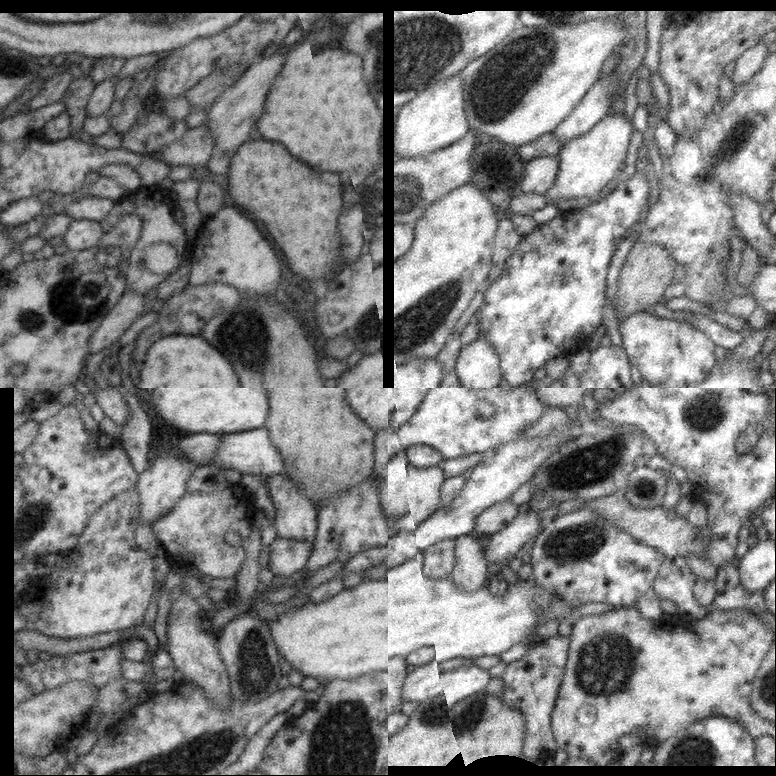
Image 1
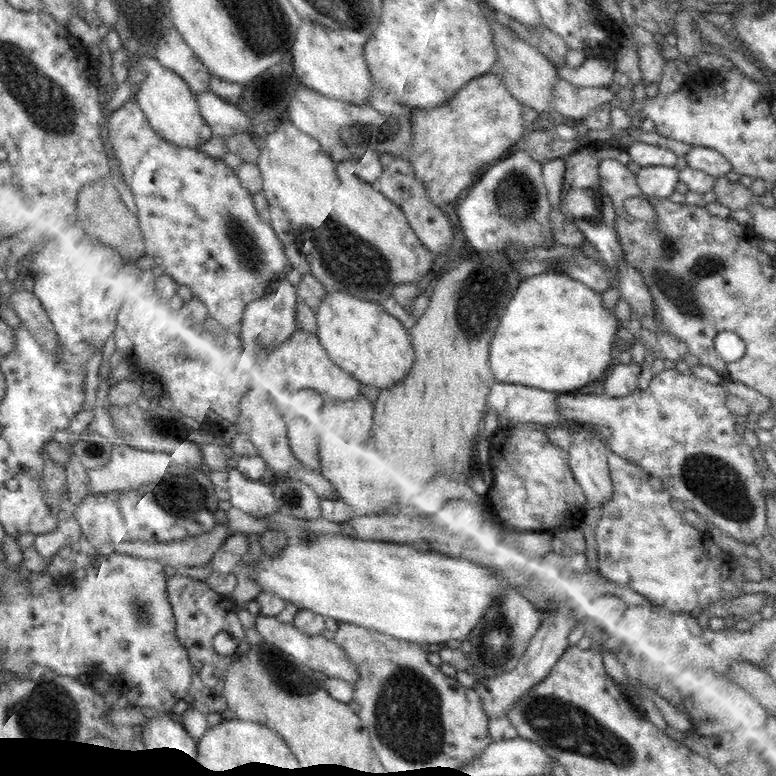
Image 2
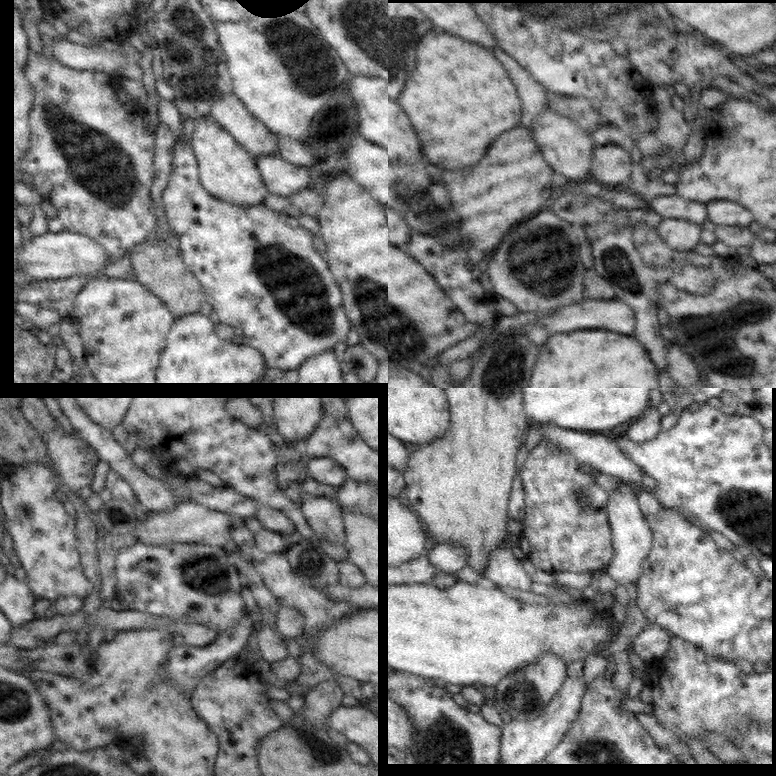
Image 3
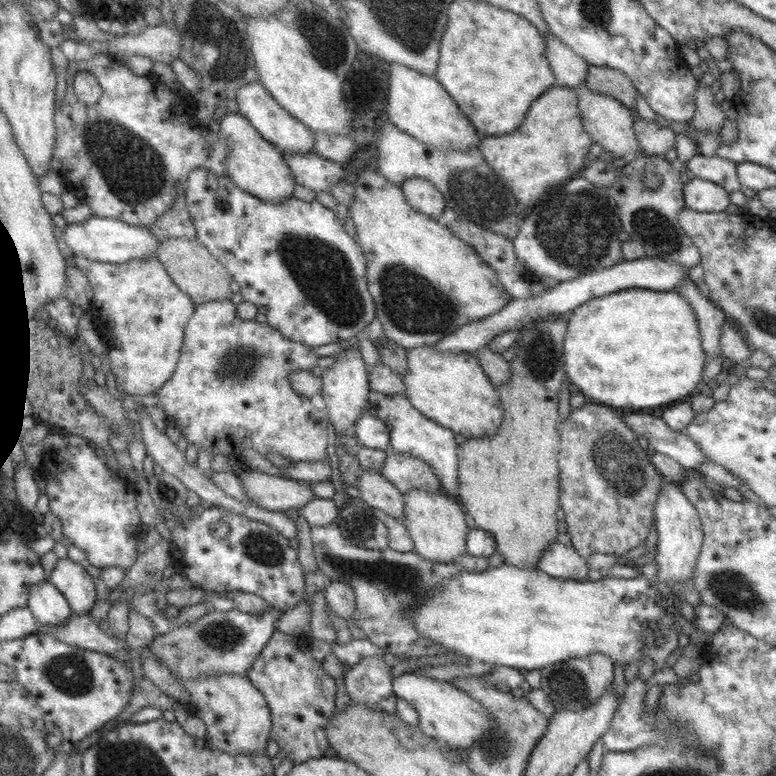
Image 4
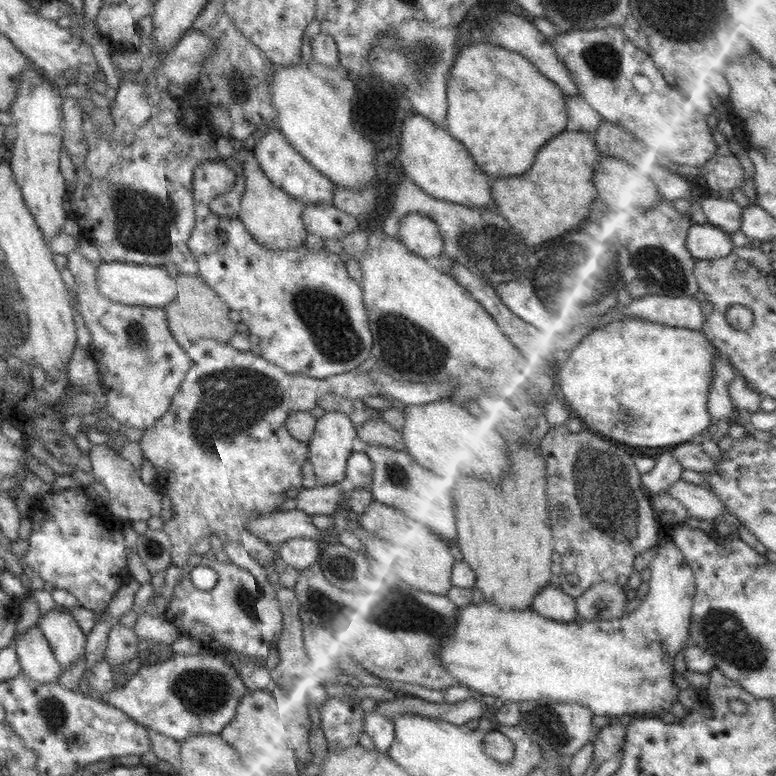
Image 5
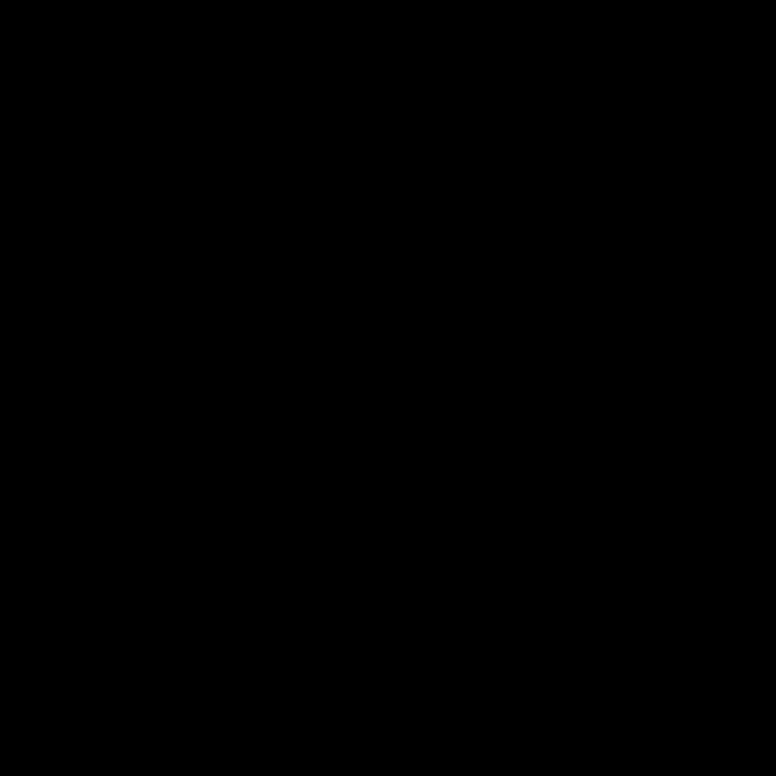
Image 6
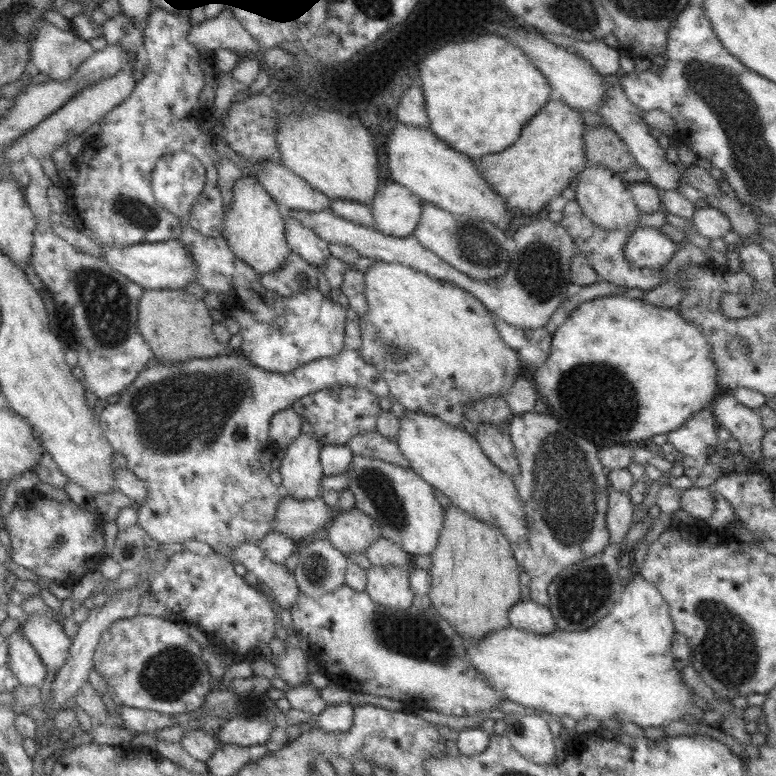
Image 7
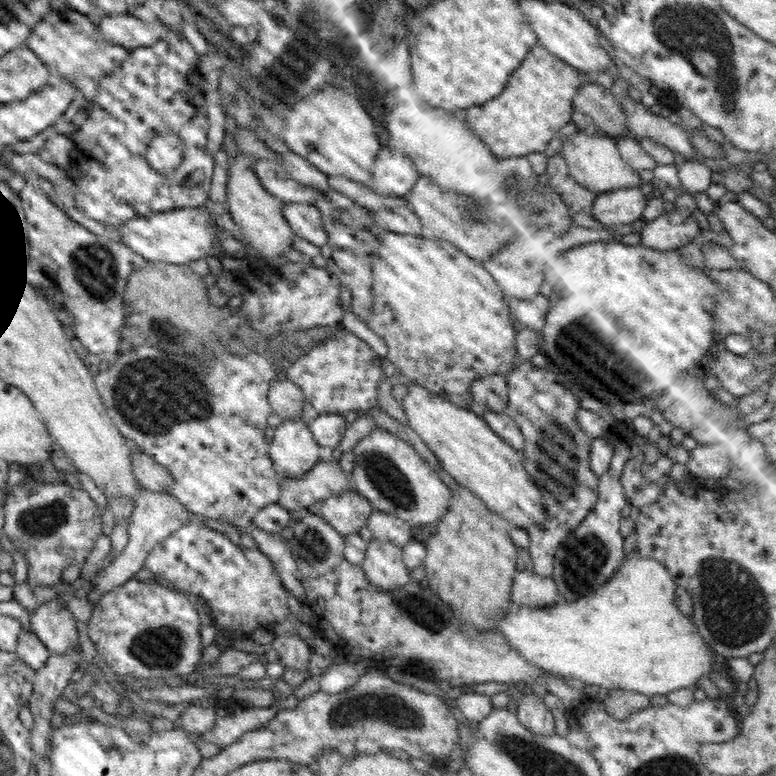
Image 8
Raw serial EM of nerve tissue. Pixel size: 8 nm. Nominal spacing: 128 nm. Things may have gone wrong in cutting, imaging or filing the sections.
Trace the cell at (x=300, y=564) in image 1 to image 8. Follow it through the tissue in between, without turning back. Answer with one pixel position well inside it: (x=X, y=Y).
(x=528, y=590)

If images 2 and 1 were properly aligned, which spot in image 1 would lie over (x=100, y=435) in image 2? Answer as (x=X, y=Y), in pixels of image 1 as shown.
(x=639, y=481)

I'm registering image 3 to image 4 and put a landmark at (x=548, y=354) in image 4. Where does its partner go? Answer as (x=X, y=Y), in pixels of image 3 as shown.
(x=510, y=387)

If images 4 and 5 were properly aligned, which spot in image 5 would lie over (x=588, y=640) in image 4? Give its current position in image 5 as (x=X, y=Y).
(x=572, y=676)

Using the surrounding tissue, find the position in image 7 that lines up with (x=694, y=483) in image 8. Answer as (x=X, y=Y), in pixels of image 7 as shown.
(x=698, y=525)

